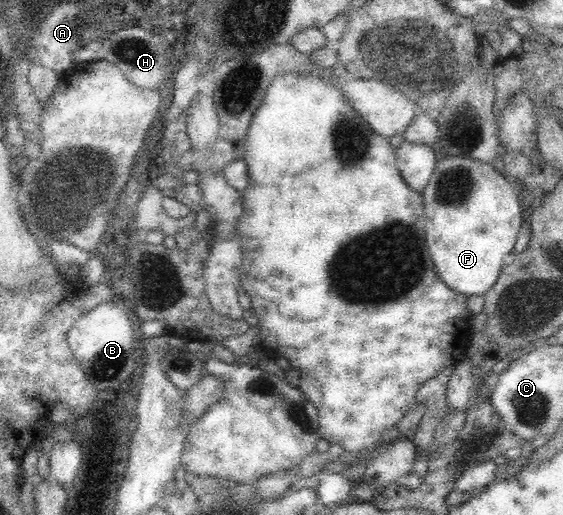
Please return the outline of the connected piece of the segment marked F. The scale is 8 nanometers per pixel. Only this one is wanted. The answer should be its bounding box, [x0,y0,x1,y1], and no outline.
[422,156,526,298]

